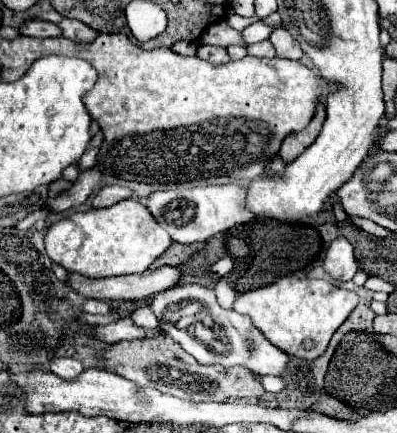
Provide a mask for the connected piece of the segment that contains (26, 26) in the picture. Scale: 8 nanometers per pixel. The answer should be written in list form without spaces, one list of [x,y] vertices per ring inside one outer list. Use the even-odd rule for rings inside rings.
[[[24,21],[20,25],[20,35],[32,35],[32,37],[40,37],[40,39],[46,39],[46,37],[60,37],[62,35],[62,29],[54,23],[48,23],[48,21]]]

